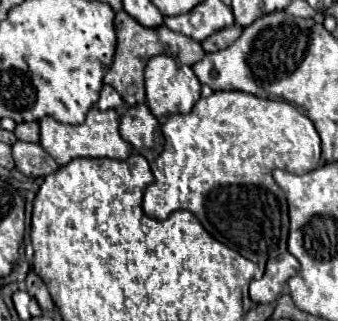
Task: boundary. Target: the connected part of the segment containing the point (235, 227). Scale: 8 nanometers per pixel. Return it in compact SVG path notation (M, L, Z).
M239 90L213 92L209 98L201 98L191 114L169 116L163 124L163 136L165 150L155 160L157 180L143 196L143 210L147 216L165 220L175 210L189 210L215 240L259 266L267 262L269 254L287 250L287 200L283 190L277 188L271 172L275 168L287 168L291 174L305 174L317 168L321 160L321 138L303 112L285 100L259 98Z

